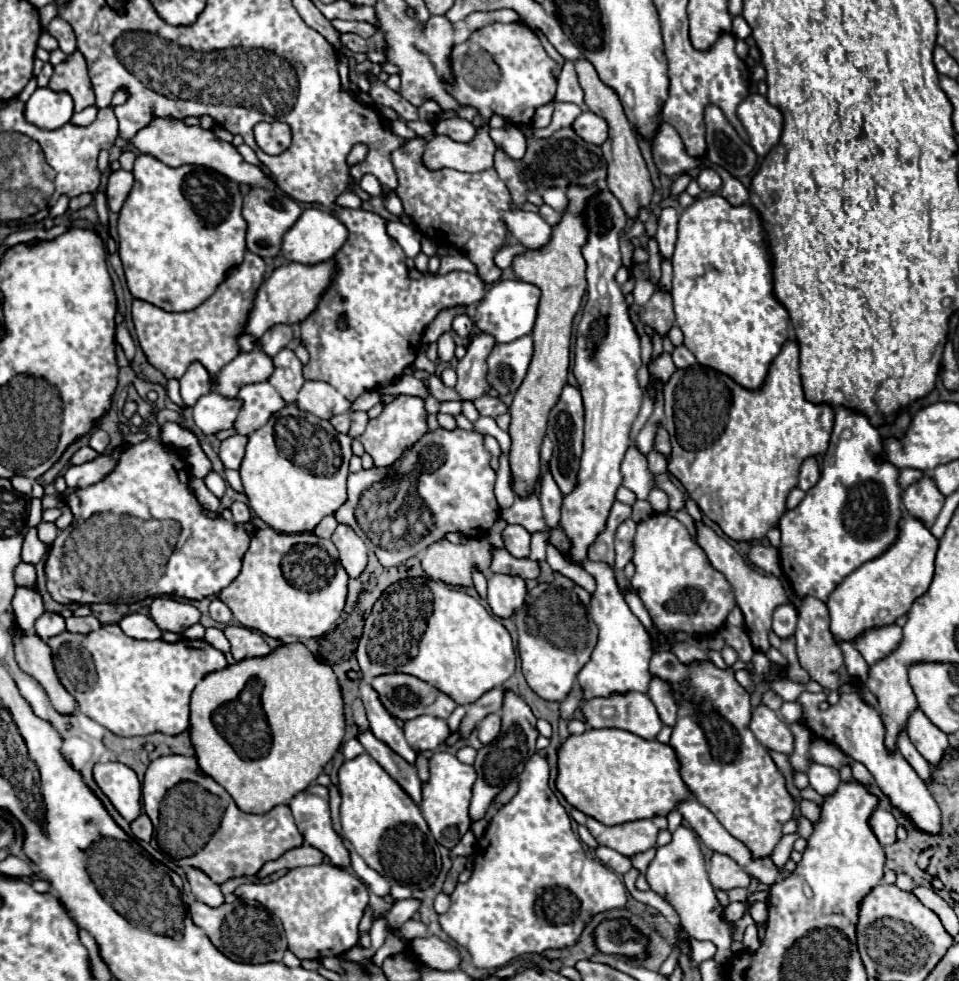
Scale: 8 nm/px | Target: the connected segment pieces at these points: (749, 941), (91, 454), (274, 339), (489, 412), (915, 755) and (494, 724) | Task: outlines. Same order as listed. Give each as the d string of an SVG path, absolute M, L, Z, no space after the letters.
M749 925L747 931L745 931L745 937L743 937L743 947L749 953L757 953L759 945L761 943L759 943L759 935L757 935L757 927L755 925Z
M83 447L83 449L79 449L79 451L71 457L71 463L73 463L73 465L83 465L83 463L87 463L87 461L93 461L97 455L99 455L99 453L97 453L95 449Z
M275 325L261 337L261 351L269 357L277 355L289 341L293 339L293 331L289 325Z
M489 395L479 397L479 399L475 401L475 407L477 407L479 415L487 415L487 417L493 417L493 419L499 417L499 415L503 415L503 413L507 411L507 407L505 407L505 403L503 403L501 399L489 397Z
M905 731L899 733L897 737L897 749L901 751L901 755L909 761L909 765L917 771L917 775L923 779L923 781L929 781L931 777L931 771L929 771L929 763L921 757L921 753L915 749L915 745L909 741L909 735Z
M497 713L487 715L487 717L477 725L479 741L481 741L483 745L489 745L489 743L499 735L499 729L501 729L501 717L499 717Z

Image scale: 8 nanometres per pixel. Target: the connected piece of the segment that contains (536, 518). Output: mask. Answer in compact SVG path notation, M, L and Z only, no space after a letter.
M529 493L527 497L517 495L515 503L509 509L501 511L501 519L507 523L523 525L529 533L545 529L543 515L541 515L541 503L535 493Z

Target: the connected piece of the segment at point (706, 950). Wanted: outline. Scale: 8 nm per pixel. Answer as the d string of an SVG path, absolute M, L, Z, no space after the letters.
M691 939L691 945L693 945L693 959L697 963L703 963L707 959L713 959L715 957L715 945L709 943L709 941L693 941Z

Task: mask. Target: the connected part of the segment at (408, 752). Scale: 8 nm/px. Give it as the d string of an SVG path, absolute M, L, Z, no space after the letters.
M365 679L359 681L359 693L367 709L367 719L369 719L369 727L373 735L381 739L383 743L387 743L395 753L399 753L405 761L409 761L415 767L417 753L407 745L401 727L395 723L395 719L389 715L389 711L379 701L379 693Z

